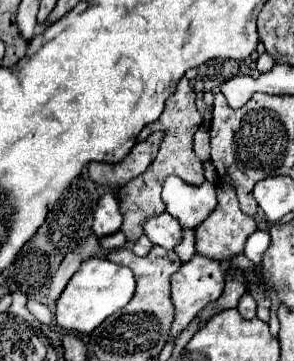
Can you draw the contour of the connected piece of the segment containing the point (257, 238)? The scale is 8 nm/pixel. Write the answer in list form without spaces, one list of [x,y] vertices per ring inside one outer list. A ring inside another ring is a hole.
[[[257,230],[247,240],[244,255],[251,261],[253,267],[259,270],[262,264],[263,254],[270,243],[270,235],[267,231]]]

